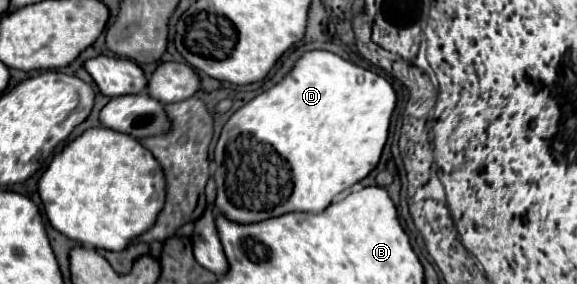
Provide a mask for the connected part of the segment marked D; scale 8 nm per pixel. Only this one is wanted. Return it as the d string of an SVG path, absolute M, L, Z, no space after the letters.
M309 51L309 53L305 53L297 61L293 71L279 85L257 95L253 101L249 101L237 113L233 113L233 117L227 121L227 125L221 133L221 139L217 141L215 157L211 161L211 171L213 171L215 183L217 183L217 201L215 201L217 211L223 217L227 217L229 221L243 223L243 225L259 223L259 221L265 221L269 217L279 217L279 215L285 215L291 211L311 211L311 213L325 211L339 193L347 191L349 187L353 187L355 183L359 183L361 179L365 179L367 175L371 175L375 171L375 167L383 155L383 149L387 145L387 139L389 139L389 125L391 125L391 117L397 109L397 101L399 101L397 89L393 87L393 83L385 75L379 75L375 71L361 67L361 65L355 65L355 63L335 55L331 51Z

